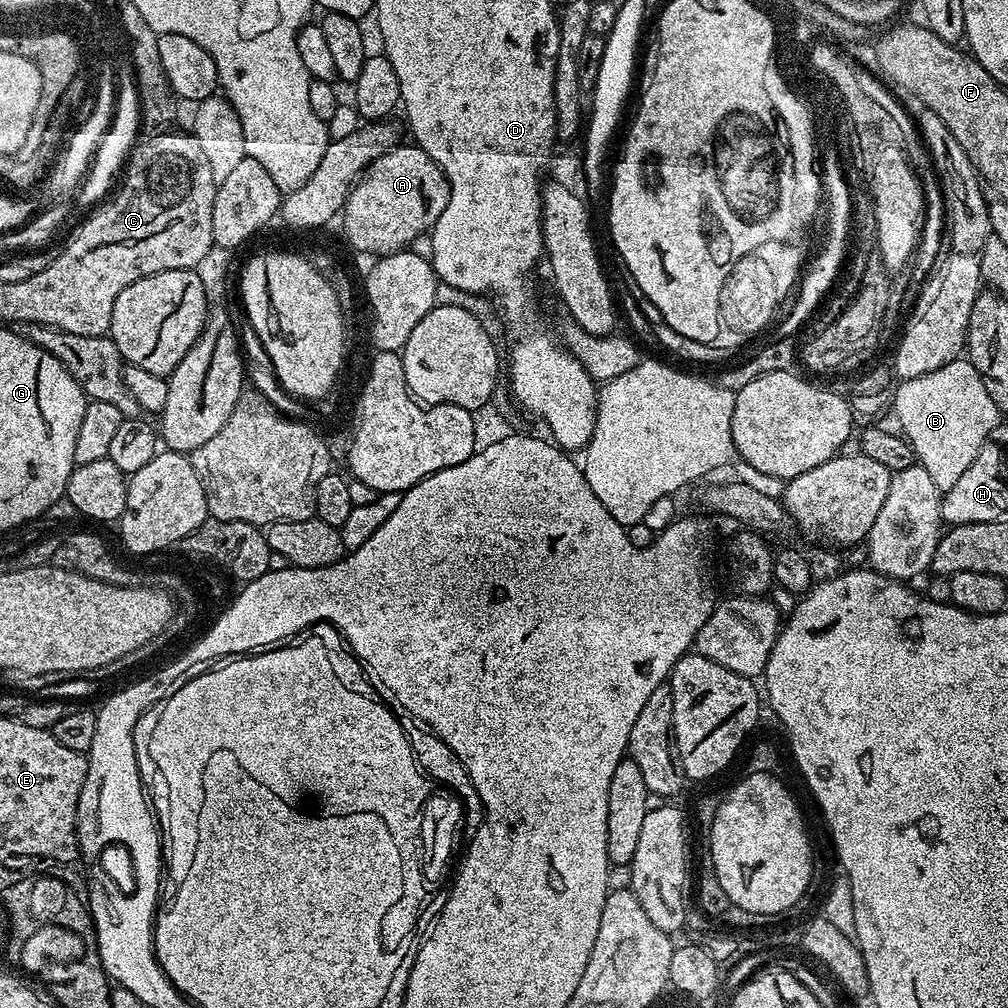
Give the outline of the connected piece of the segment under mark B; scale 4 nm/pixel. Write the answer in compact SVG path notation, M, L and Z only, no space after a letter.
M957 358L942 366L938 376L931 372L922 374L922 378L900 380L896 385L894 413L900 423L899 431L911 444L913 457L941 492L952 489L962 478L989 434L1001 423L1001 412L984 382L969 359Z

